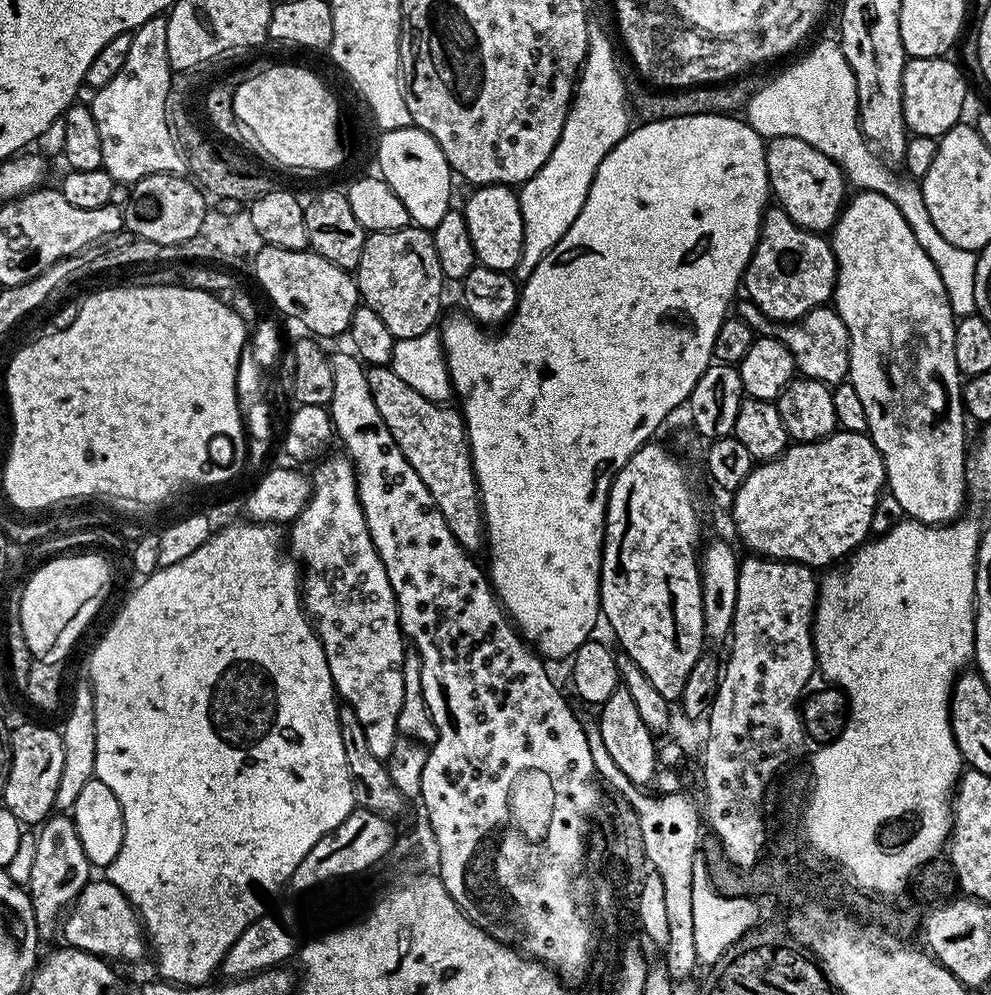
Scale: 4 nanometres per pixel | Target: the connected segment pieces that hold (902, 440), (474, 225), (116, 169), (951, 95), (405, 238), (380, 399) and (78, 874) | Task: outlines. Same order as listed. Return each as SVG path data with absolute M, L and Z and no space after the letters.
M877 192L855 193L856 197L849 199L840 210L836 224L830 229L832 253L836 259L836 290L834 307L836 313L846 322L846 330L850 334L850 366L848 380L858 390L858 398L862 406L866 406L867 435L871 436L874 446L884 459L884 478L887 491L898 498L898 506L902 506L905 517L917 520L923 524L950 524L961 515L966 497L966 448L964 452L964 424L966 413L962 399L962 377L960 367L954 354L954 338L956 337L957 317L952 314L952 307L946 298L946 286L942 286L942 278L938 278L938 270L934 262L930 262L930 254L918 246L918 238L914 238L914 230L902 218L902 210L890 202L890 198L882 198Z
M485 184L462 205L466 218L466 230L470 230L470 242L474 242L474 254L479 263L499 272L511 273L519 269L524 253L524 223L520 209L520 197L509 185Z
M161 14L150 18L132 33L130 50L126 53L126 63L122 70L106 86L95 89L90 107L94 122L97 123L98 134L101 135L103 171L111 174L113 181L131 186L144 176L150 174L162 174L172 172L176 176L185 175L188 172L188 163L180 155L180 149L174 143L172 126L168 123L168 106L170 95L168 91L174 88L174 69L168 62L168 47L166 46L167 15Z
M911 57L904 65L902 74L902 114L909 133L918 136L945 136L950 129L961 123L964 103L968 100L968 84L952 58Z
M409 226L393 232L368 232L354 279L363 307L374 310L397 341L418 338L418 334L426 334L437 327L446 281L442 266L438 266L438 250L434 250L434 238L429 229Z
M371 365L366 374L371 398L374 406L378 406L378 414L382 414L382 422L386 422L386 430L390 430L390 438L394 438L398 450L402 450L406 462L414 466L414 474L426 482L426 490L430 490L430 498L434 498L437 510L442 518L446 518L450 534L454 534L456 541L466 550L483 549L486 544L484 514L480 510L480 491L476 485L476 471L472 465L472 452L468 449L468 431L464 429L463 415L455 407L435 404L430 398L417 394L406 382L402 382L398 374L394 374L390 366Z
M49 815L48 819L39 825L35 835L37 849L26 891L32 898L32 909L36 915L36 931L41 937L48 938L55 928L57 931L58 917L88 884L94 868L88 863L86 850L82 850L82 841L78 838L78 830L74 826L71 815Z

